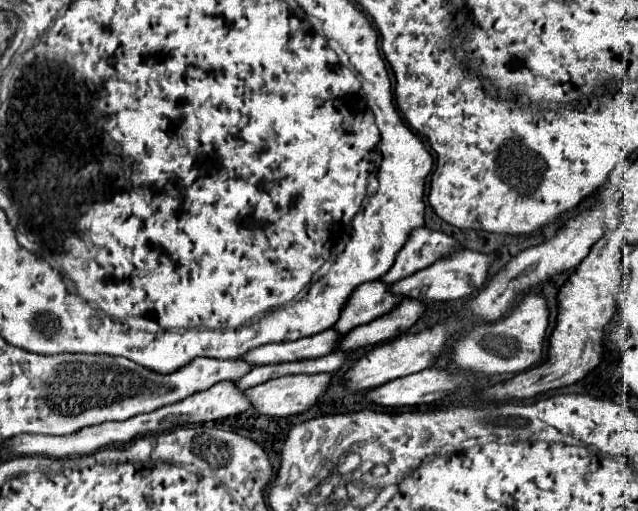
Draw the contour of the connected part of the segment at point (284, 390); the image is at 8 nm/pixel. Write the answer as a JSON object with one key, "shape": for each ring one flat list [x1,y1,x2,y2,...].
{"shape":[[283,375,247,389,253,407,271,417,289,417,311,409,331,387,333,375]]}

